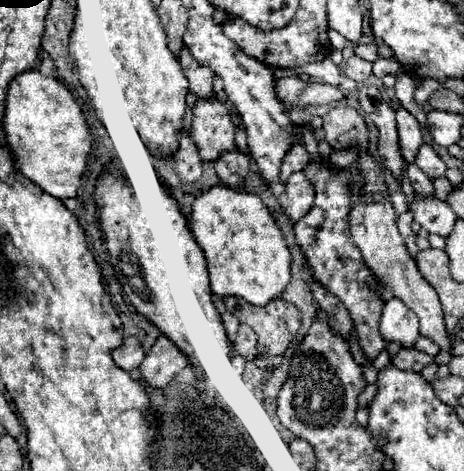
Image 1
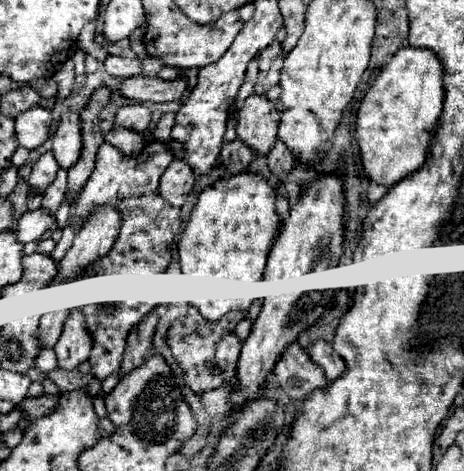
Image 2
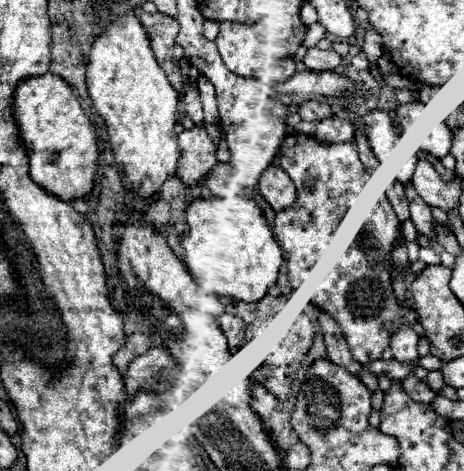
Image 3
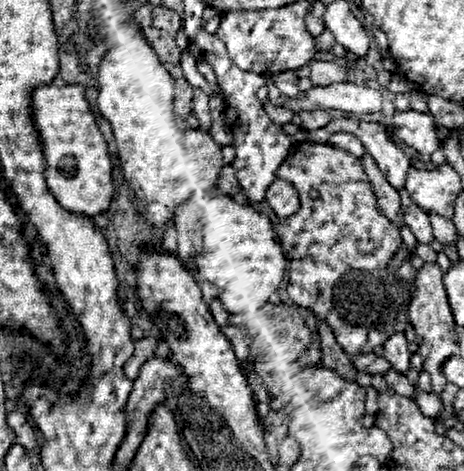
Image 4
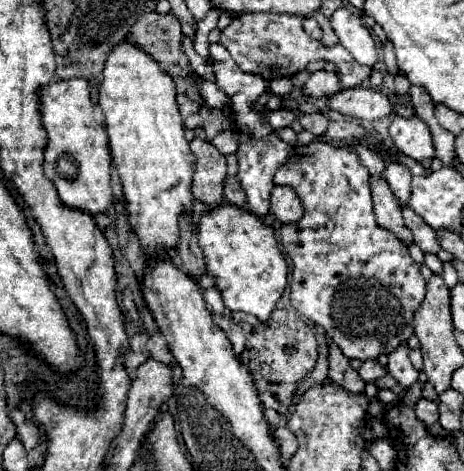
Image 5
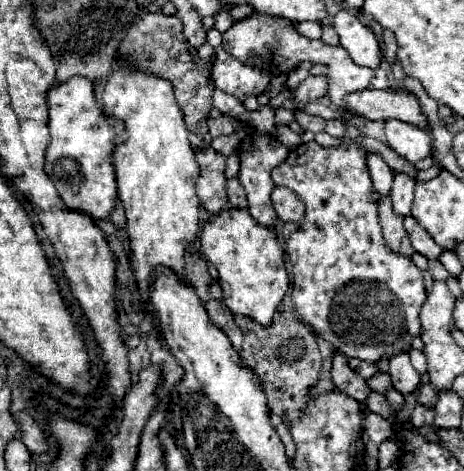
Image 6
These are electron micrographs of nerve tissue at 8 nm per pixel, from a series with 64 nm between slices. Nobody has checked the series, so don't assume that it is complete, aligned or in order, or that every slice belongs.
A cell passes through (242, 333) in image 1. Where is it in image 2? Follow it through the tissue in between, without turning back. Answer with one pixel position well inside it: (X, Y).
(228, 347)

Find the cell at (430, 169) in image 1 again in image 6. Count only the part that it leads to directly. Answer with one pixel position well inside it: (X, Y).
(443, 207)

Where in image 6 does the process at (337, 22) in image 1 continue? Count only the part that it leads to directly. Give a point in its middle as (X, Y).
(365, 48)

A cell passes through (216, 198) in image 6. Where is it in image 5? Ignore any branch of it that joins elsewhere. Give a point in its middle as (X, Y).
(210, 175)

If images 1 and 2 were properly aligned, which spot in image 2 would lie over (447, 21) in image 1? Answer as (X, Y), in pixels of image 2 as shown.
(17, 10)

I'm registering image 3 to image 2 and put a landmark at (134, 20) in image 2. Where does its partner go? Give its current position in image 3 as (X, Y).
(317, 9)

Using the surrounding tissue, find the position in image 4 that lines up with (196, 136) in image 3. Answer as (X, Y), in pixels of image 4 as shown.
(200, 130)

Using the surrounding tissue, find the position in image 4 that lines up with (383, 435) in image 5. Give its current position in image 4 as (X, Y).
(380, 430)

